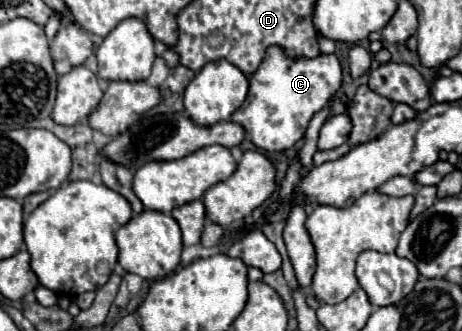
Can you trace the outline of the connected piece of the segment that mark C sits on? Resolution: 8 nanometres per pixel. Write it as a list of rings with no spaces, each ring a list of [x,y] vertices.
[[[269,48],[261,68],[249,80],[249,94],[231,120],[243,124],[249,140],[261,150],[281,152],[305,136],[311,118],[323,110],[339,92],[343,82],[341,64],[335,54],[319,54],[313,60],[291,60],[281,48]]]

